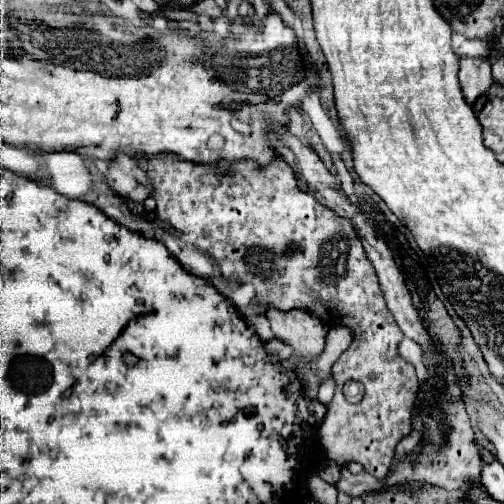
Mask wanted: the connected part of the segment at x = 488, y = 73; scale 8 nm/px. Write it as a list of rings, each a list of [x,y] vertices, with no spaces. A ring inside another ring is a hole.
[[[462,57],[458,75],[468,103],[474,103],[494,83],[492,61],[488,57]]]

